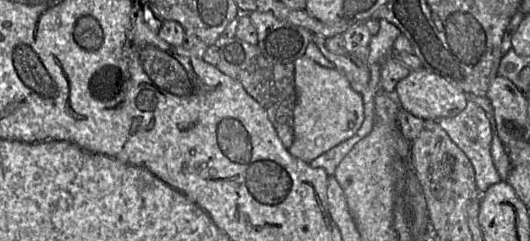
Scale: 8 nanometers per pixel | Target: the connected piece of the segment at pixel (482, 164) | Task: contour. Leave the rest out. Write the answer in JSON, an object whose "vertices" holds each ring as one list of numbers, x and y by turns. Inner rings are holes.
{"vertices":[[467,99,467,105,460,113,454,117,440,118,438,124,470,160,479,192,483,193,492,185,503,181,491,156,491,144,495,135,494,122,488,119,480,106]]}

